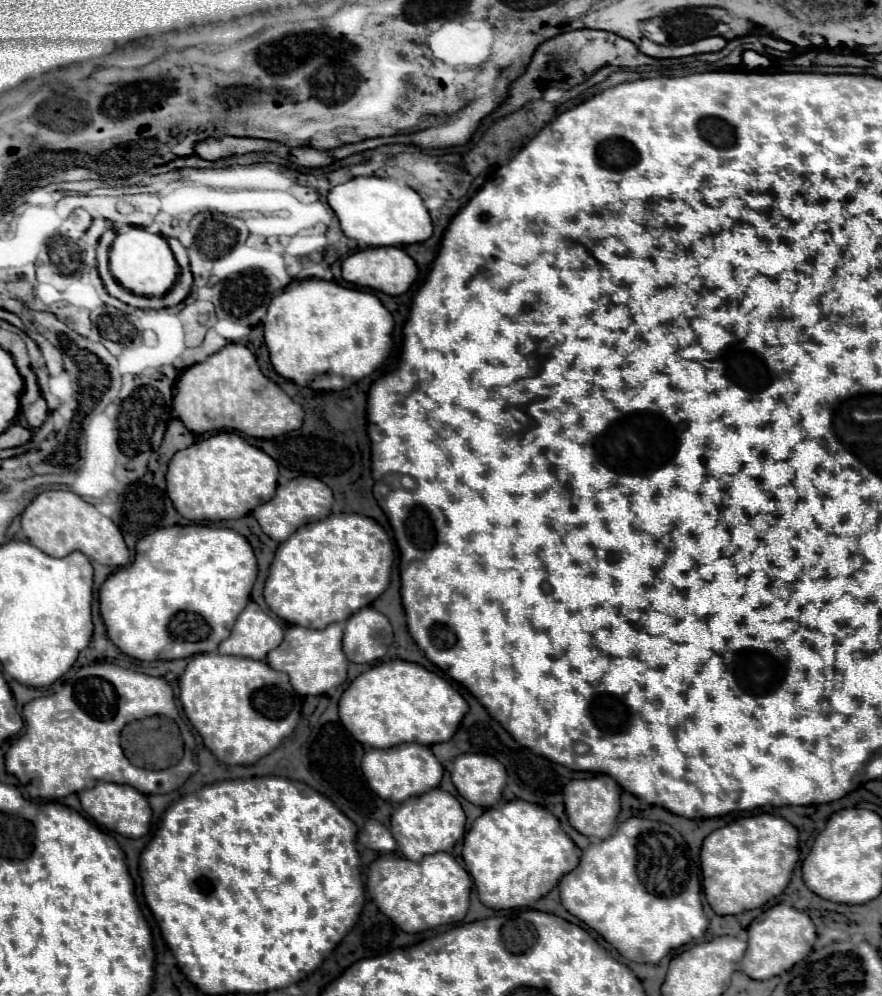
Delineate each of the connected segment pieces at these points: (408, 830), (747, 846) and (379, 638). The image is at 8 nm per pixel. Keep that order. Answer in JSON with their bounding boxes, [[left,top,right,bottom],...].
[[390,788,466,862],[700,814,798,916],[344,606,392,664]]

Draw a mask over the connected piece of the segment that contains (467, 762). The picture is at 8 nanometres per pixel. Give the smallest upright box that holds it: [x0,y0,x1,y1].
[452,754,506,808]

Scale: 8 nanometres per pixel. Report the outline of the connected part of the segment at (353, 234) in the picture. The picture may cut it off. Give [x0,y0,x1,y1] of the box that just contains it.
[326,176,432,246]

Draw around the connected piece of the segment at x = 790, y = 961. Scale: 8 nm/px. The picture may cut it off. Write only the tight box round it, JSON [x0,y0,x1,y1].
[740,904,816,980]

